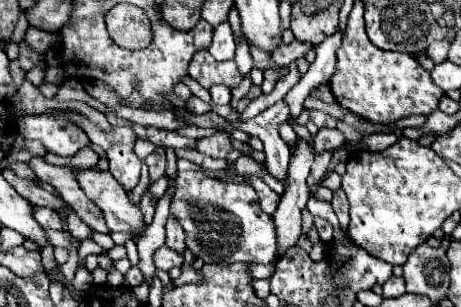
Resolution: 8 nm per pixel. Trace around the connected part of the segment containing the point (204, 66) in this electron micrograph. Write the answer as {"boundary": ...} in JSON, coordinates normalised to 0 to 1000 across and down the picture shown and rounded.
{"boundary":[[[434,163],[421,176],[421,189],[408,215],[408,248],[421,254],[447,293],[460,274],[490,274],[490,280],[508,287],[525,267],[525,248],[503,195],[499,202],[469,202],[451,163]]]}

